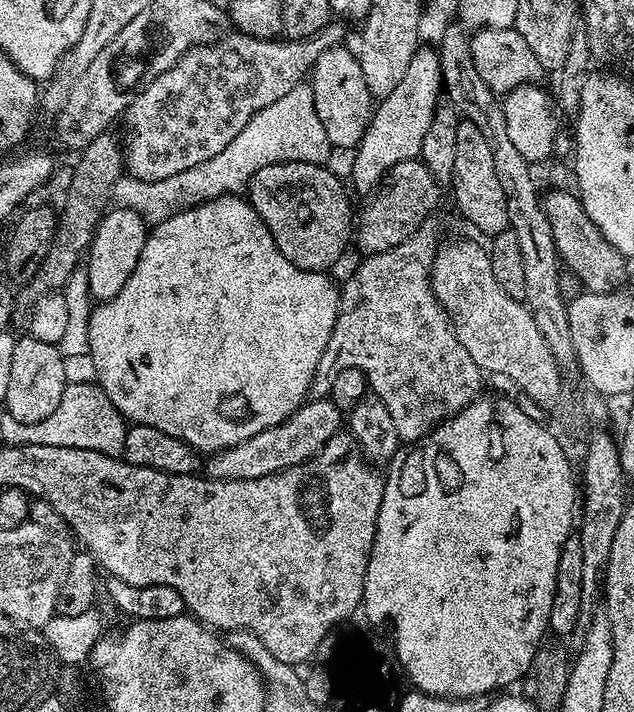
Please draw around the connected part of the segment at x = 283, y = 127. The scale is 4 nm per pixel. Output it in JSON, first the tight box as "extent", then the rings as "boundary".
{"extent":[112,82,333,226],"boundary":[[[305,82],[294,86],[294,90],[278,98],[278,102],[258,110],[258,114],[254,114],[254,118],[242,126],[242,134],[238,134],[238,138],[234,138],[234,142],[222,150],[222,154],[214,154],[210,162],[198,162],[198,166],[190,166],[190,170],[182,170],[182,174],[170,174],[170,178],[154,182],[139,180],[127,174],[121,176],[112,191],[112,204],[136,212],[149,225],[155,226],[182,208],[190,208],[219,196],[240,196],[254,174],[262,170],[262,166],[274,166],[282,162],[324,164],[327,156],[333,155],[333,152],[330,138],[326,138],[326,129],[318,118],[318,110],[314,110],[311,83]]]}

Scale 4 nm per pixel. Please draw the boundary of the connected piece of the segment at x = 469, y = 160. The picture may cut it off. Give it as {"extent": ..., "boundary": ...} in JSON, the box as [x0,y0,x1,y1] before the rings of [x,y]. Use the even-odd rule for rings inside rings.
{"extent":[450,119,509,238],"boundary":[[[461,119],[458,126],[458,150],[454,157],[454,174],[450,185],[451,191],[456,191],[456,204],[460,212],[480,232],[485,232],[488,238],[498,235],[500,232],[509,231],[509,224],[506,210],[506,195],[502,192],[501,183],[494,172],[494,158],[490,154],[490,146],[486,138],[478,130],[478,126],[471,124],[469,120]]]}

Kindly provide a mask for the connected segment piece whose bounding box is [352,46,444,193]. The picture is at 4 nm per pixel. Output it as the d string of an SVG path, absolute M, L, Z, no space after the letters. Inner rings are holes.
M432 46L417 47L402 82L398 82L398 86L375 105L366 134L354 150L353 156L356 157L352 160L352 172L360 176L362 191L371 193L379 189L393 166L419 157L422 138L426 138L426 130L430 130L430 122L442 100L443 82L439 51Z

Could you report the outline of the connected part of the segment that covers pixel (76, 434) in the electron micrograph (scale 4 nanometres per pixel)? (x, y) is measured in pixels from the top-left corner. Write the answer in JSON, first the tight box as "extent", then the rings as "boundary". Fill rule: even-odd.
{"extent":[7,383,129,457],"boundary":[[[67,383],[62,390],[62,399],[58,401],[58,406],[42,422],[37,424],[23,424],[14,419],[7,421],[8,428],[12,431],[10,437],[13,444],[41,444],[42,446],[70,446],[78,450],[98,450],[107,456],[123,457],[124,443],[129,425],[124,419],[124,415],[106,398],[106,390],[100,388],[99,383],[71,384]]]}

